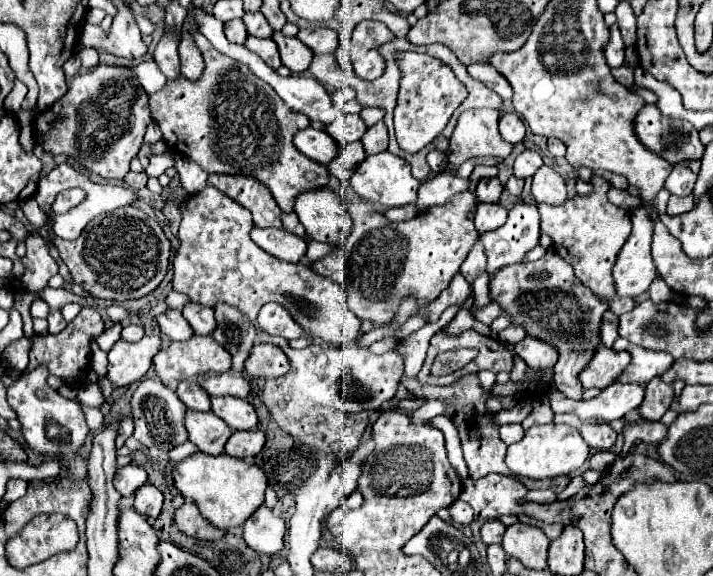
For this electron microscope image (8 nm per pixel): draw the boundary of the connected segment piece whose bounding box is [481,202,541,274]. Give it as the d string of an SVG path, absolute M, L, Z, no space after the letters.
M517 202L501 228L481 234L487 254L487 272L493 274L497 268L521 262L525 254L539 244L539 232L537 206Z

